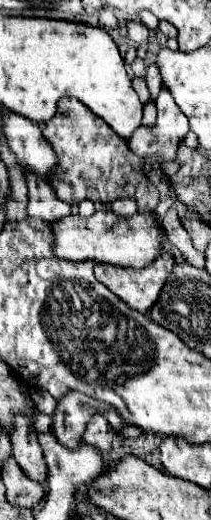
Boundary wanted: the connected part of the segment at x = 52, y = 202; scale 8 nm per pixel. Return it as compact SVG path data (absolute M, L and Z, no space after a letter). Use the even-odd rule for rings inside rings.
M25 170L25 174L27 174L27 186L29 186L27 214L31 218L55 222L55 220L61 220L63 216L71 214L71 206L67 202L61 202L55 196L55 190L43 178L37 178L35 174L31 174L27 170Z

